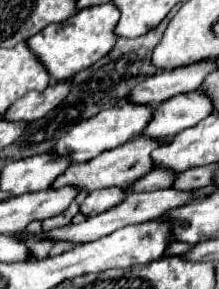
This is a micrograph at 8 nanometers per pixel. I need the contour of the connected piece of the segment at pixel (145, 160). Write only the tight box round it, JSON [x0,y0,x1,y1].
[53,139,167,189]

